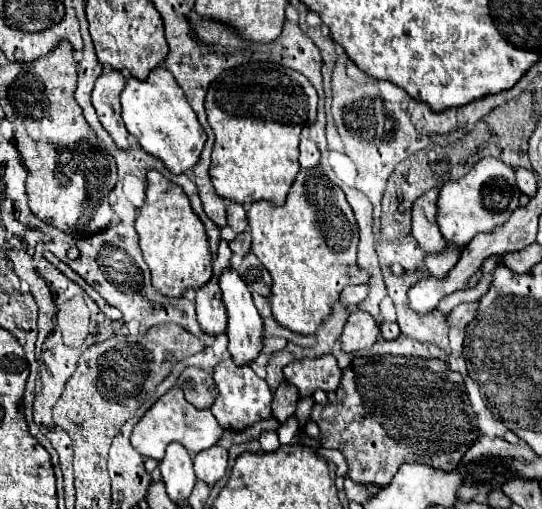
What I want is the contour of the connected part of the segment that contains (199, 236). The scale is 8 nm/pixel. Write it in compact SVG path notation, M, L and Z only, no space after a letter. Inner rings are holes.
M157 170L147 172L147 196L145 204L139 208L135 228L139 234L143 258L153 276L153 286L161 294L169 298L179 298L187 288L197 290L209 282L213 274L213 258L207 244L205 226L193 212L185 192Z

